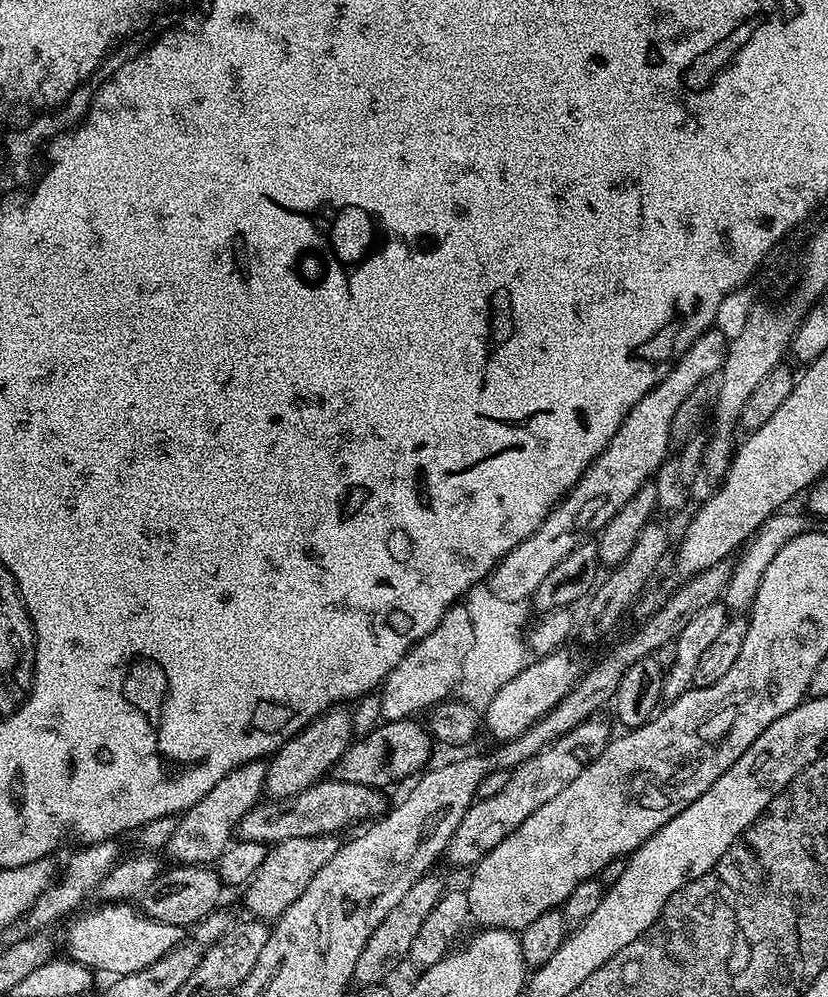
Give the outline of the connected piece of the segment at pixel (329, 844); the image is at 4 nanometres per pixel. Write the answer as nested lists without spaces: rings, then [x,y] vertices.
[[[337,835],[290,838],[273,845],[243,889],[244,908],[248,911],[246,913],[266,922],[279,919],[290,903],[296,902],[302,891],[306,890],[318,870],[337,853],[340,845],[341,841]]]

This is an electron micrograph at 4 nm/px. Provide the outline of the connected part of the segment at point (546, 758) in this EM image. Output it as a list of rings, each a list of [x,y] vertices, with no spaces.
[[[598,719],[583,720],[577,728],[570,730],[538,754],[534,754],[534,758],[526,758],[526,762],[511,769],[510,782],[506,782],[506,786],[502,786],[502,790],[498,790],[494,798],[477,799],[472,803],[458,830],[454,830],[450,838],[446,860],[452,864],[461,864],[465,870],[471,869],[483,856],[490,854],[490,850],[494,850],[498,842],[502,842],[510,833],[518,830],[518,826],[522,826],[522,822],[526,822],[526,818],[530,818],[530,814],[534,814],[538,806],[546,806],[550,798],[562,794],[562,790],[566,790],[566,786],[570,786],[570,782],[574,782],[578,774],[582,774],[585,762],[596,760],[608,744],[608,724]]]

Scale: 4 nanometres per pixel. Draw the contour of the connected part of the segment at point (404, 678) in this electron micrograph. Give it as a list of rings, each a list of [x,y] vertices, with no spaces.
[[[452,605],[442,616],[439,625],[403,656],[381,685],[382,718],[387,721],[411,719],[418,714],[416,712],[425,711],[447,699],[461,681],[472,638],[472,624],[465,605]]]

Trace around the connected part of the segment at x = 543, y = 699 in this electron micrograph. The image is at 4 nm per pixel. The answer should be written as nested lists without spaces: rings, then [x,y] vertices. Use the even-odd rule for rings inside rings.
[[[557,650],[546,656],[533,659],[526,668],[511,678],[486,707],[488,728],[492,731],[493,741],[503,742],[522,734],[535,720],[540,720],[572,689],[578,679],[576,664],[564,653]]]

